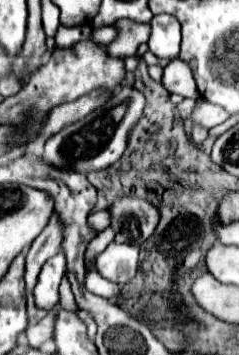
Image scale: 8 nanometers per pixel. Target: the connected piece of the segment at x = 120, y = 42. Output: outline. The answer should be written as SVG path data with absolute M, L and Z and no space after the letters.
M119 21L115 27L117 27L117 37L111 45L107 45L107 51L115 57L135 55L137 47L141 43L147 43L149 39L149 23Z

